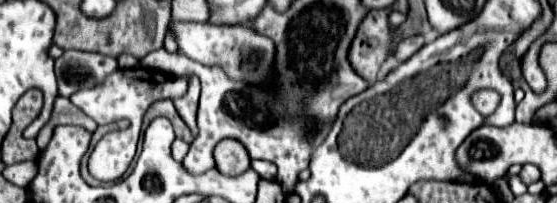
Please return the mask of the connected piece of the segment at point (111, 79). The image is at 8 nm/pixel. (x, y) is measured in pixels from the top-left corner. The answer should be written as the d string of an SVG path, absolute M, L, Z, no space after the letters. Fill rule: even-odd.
M135 66L129 70L117 68L113 74L109 74L95 88L77 90L71 96L71 102L77 108L81 108L87 116L91 116L97 124L111 124L111 122L117 122L121 118L127 118L131 122L133 136L139 138L139 128L141 128L141 120L143 120L145 110L157 100L181 98L189 88L189 80L191 80L189 74L173 76L173 74L165 74L161 70L151 70L151 68L143 68L143 66Z

